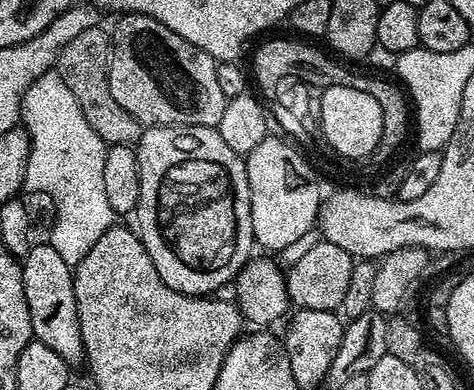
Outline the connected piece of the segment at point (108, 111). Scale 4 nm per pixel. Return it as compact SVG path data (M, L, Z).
M103 27L87 28L82 30L82 34L76 35L71 42L64 47L62 54L56 60L55 71L59 72L60 77L74 90L74 98L78 98L78 106L82 106L82 114L86 114L86 122L90 122L94 134L104 140L105 145L126 144L135 146L140 140L140 135L144 132L145 125L140 123L134 114L122 110L118 102L114 102L114 94L110 94L110 82L108 81L108 62L112 55L112 37L107 31L103 32Z

